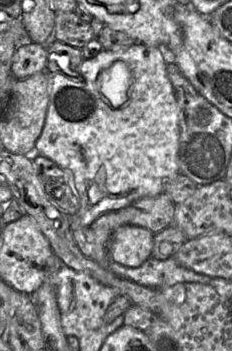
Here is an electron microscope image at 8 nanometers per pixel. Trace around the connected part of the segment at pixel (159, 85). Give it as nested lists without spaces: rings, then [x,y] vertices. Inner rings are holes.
[[[136,43],[121,50],[102,50],[96,57],[84,59],[77,76],[61,73],[49,75],[50,93],[45,124],[35,147],[40,155],[60,166],[72,181],[79,199],[75,216],[86,227],[102,214],[126,208],[144,197],[164,193],[169,179],[179,172],[179,116],[173,87],[167,75],[167,64],[174,63],[174,54],[163,48]],[[124,63],[131,71],[132,79],[120,104],[112,104],[104,97],[103,84],[109,78],[112,67]]]

